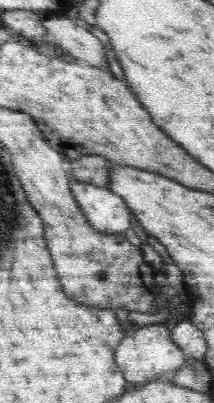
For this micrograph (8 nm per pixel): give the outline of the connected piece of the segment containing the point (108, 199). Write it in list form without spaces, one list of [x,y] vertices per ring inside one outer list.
[[[69,178],[70,189],[85,220],[100,234],[122,234],[130,227],[131,211],[126,202],[106,187]]]

